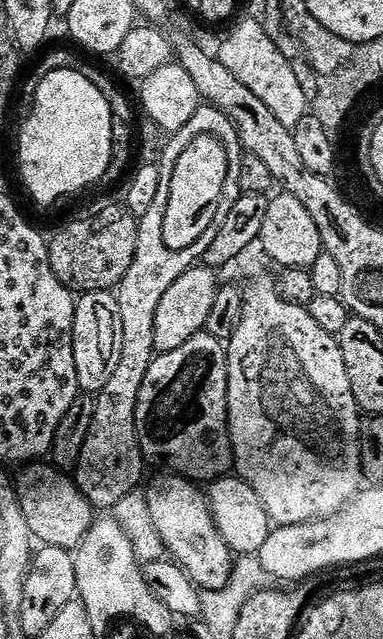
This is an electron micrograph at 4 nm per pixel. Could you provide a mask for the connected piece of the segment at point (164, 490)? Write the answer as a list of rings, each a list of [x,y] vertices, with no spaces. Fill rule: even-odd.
[[[167,474],[171,475],[159,475],[148,487],[145,487],[150,516],[153,517],[153,522],[161,533],[161,541],[166,547],[166,554],[182,567],[196,587],[216,591],[226,586],[231,578],[232,549],[221,537],[213,521],[204,488],[199,488],[202,486],[198,482],[182,474]]]

